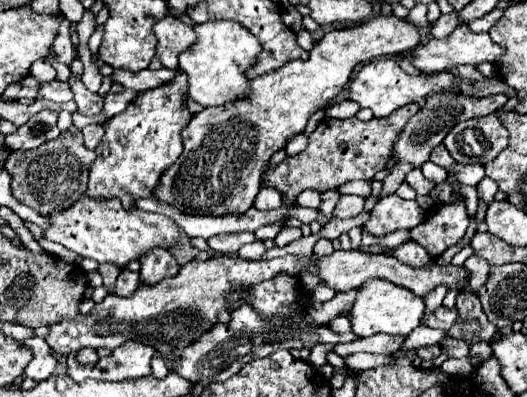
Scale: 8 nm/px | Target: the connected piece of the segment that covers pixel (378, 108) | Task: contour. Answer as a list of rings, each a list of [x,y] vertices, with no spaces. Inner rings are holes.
[[[376,58],[376,60],[364,64],[360,68],[360,72],[352,78],[348,98],[354,100],[356,104],[360,104],[360,108],[370,108],[376,118],[384,118],[384,116],[388,116],[390,112],[398,110],[404,104],[410,104],[410,102],[422,104],[422,98],[426,98],[432,92],[456,92],[454,74],[438,72],[438,74],[432,74],[432,80],[426,74],[410,76],[398,66],[396,60],[392,60],[392,58]]]

